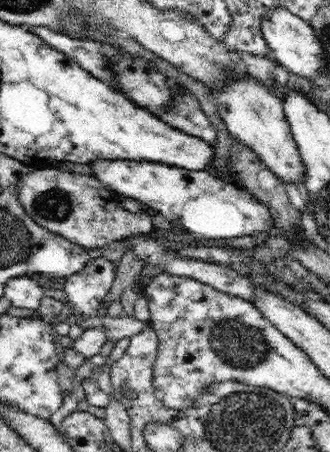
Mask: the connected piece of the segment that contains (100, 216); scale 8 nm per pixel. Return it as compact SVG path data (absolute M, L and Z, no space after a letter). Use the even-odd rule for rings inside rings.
M57 167L50 169L34 169L24 174L16 184L17 198L24 211L39 226L59 234L71 242L80 244L84 249L103 248L113 241L127 239L133 235L147 235L153 228L153 219L145 213L132 213L121 207L119 195L107 190L106 186L99 182L95 175L77 174L69 170L61 170Z

